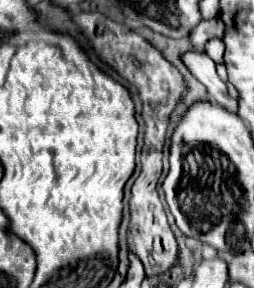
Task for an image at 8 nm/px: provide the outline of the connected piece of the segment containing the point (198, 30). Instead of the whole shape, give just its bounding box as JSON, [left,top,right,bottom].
[190,18,225,49]

